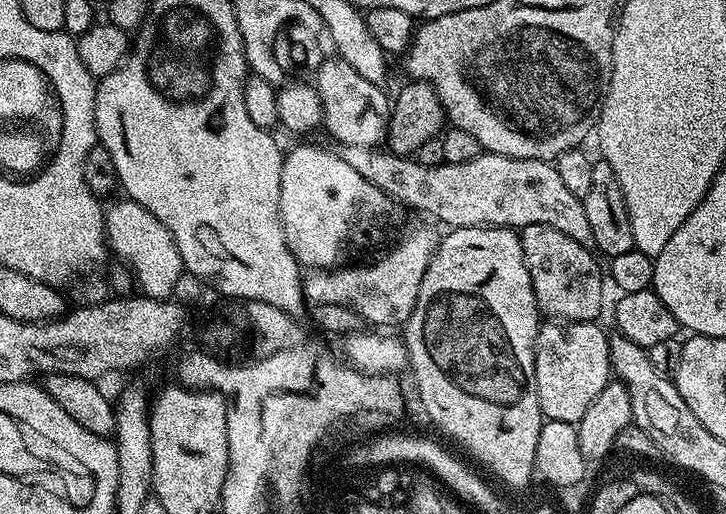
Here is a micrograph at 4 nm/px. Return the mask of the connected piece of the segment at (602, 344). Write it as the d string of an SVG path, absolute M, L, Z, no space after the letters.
M590 320L541 323L536 335L536 389L544 420L577 425L610 381L609 333L598 325Z

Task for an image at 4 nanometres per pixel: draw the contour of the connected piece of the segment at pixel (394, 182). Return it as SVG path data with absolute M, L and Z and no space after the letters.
M332 137L322 142L321 148L334 158L349 163L362 178L373 182L397 203L424 212L448 228L509 227L519 230L526 225L546 225L582 246L594 246L583 200L563 185L555 165L549 161L514 159L482 152L470 162L426 167L411 157L377 147L350 146Z

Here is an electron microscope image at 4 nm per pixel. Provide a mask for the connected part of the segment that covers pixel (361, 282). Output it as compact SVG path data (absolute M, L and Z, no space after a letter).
M414 224L403 232L396 246L374 266L354 264L337 269L307 271L302 278L305 299L315 305L346 306L355 310L363 321L378 328L402 326L413 312L422 275L432 261L439 241L440 234L434 229L424 224Z

